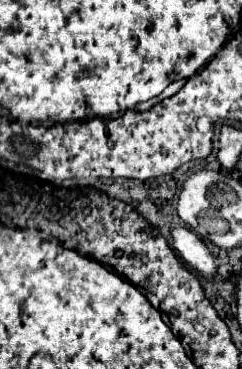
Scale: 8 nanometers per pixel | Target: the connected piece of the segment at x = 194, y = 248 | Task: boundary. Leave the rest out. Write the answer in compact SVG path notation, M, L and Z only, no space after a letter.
M175 227L171 229L171 237L173 237L173 249L181 255L181 259L189 267L197 269L203 277L215 275L215 269L217 269L215 257L205 247L205 243L199 239L199 235L195 235L187 227Z

